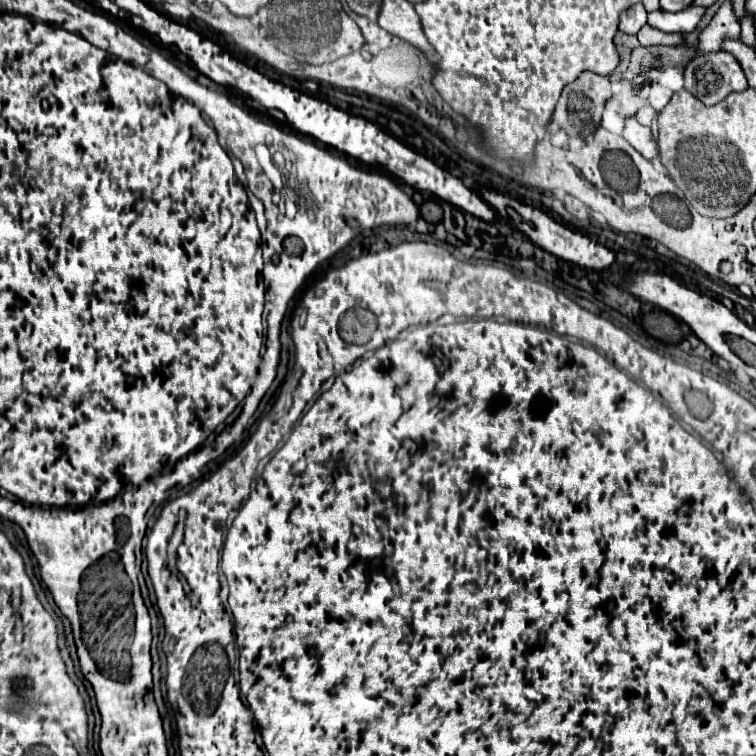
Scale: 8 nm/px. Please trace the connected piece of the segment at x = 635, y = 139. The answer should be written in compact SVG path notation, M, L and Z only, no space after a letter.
M634 117L624 121L624 133L622 137L636 149L640 151L646 159L654 159L658 155L656 143L652 141L652 133L650 127L642 127Z

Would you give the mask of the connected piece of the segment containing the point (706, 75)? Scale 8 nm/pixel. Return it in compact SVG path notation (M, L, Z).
M718 51L698 55L684 67L684 89L704 105L714 105L728 93L748 89L748 83L738 59L728 51Z

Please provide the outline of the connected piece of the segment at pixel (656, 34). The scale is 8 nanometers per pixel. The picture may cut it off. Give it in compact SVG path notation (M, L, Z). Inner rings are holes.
M644 25L640 31L638 31L638 41L642 47L650 47L650 45L680 45L682 43L682 35L680 33L664 33L664 31L658 31L650 25Z

